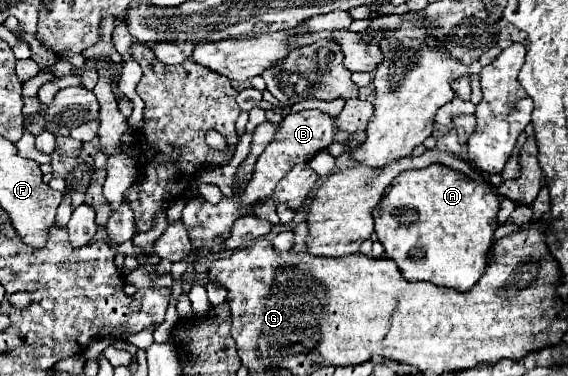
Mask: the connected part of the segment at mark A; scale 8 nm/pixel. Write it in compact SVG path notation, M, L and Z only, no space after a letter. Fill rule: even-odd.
M435 163L425 169L399 173L387 187L387 193L383 195L379 207L373 209L373 219L375 233L385 247L385 257L397 263L399 271L407 281L429 281L439 287L467 291L481 279L487 269L493 249L493 233L499 227L499 223L493 219L497 217L497 211L497 191L473 183L463 173Z

